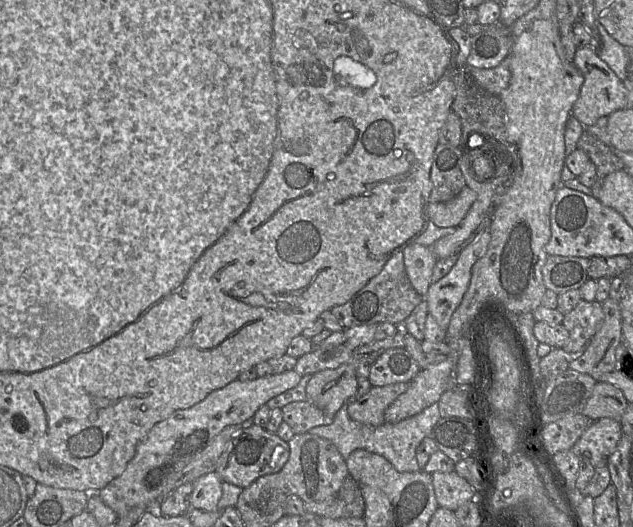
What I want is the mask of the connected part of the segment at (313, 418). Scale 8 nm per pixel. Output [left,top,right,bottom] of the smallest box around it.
[281,400,334,434]

